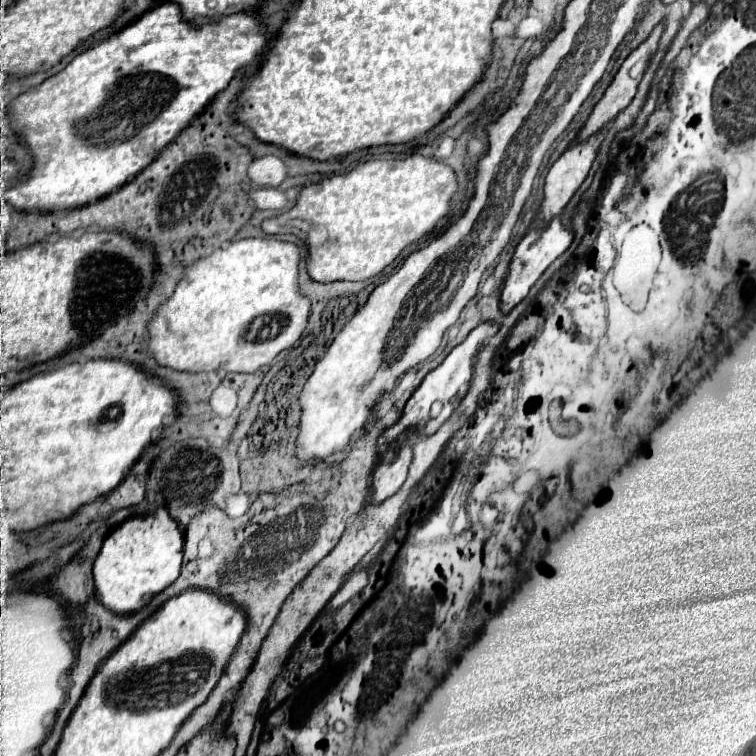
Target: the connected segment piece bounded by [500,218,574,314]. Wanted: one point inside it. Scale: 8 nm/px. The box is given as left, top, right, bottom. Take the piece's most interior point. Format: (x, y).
(538, 249)

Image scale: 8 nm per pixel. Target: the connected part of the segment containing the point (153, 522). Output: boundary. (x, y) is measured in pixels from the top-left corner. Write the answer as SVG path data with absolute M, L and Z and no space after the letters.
M156 510L150 516L128 518L106 536L94 560L96 596L108 610L116 614L132 614L180 576L182 554L184 534L180 526L168 518L168 510Z

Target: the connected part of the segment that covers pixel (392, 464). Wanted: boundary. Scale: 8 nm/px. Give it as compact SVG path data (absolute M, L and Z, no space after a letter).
M406 442L404 446L400 446L400 450L396 452L396 456L390 450L386 454L384 462L376 464L376 468L374 468L368 504L378 506L386 498L394 496L402 488L402 484L406 480L410 462L412 462L412 446L410 446L410 442Z

